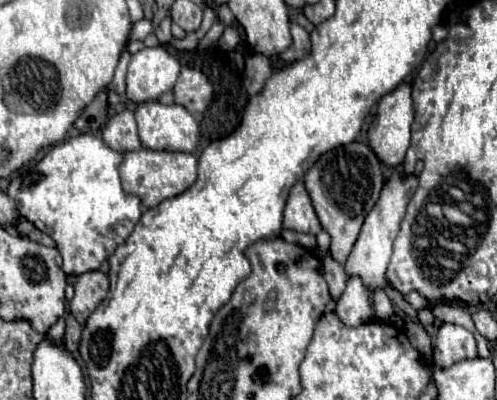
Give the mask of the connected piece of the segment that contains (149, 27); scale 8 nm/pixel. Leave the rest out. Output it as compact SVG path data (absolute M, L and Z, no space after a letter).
M143 18L139 20L138 23L133 24L132 31L129 35L129 40L144 41L144 37L146 37L148 33L152 33L152 31L154 31L154 25L152 21Z

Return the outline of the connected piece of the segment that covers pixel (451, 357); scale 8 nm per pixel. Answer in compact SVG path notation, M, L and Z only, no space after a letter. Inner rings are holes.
M444 323L440 327L434 345L434 363L440 369L448 369L456 361L472 359L476 355L476 339L468 329L452 323Z

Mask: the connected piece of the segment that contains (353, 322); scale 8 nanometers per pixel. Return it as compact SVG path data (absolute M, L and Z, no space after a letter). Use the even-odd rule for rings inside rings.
M352 277L348 281L346 291L340 297L340 301L336 303L334 313L348 327L360 327L360 325L374 319L374 309L372 309L372 303L370 303L370 295L368 295L366 287L362 285L362 281L358 277Z

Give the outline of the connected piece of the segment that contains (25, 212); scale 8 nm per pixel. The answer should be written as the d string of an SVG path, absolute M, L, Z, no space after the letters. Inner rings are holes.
M82 133L54 145L46 157L30 171L10 181L8 195L14 199L18 213L36 225L42 233L50 235L56 249L62 255L62 271L68 275L82 275L88 271L98 271L104 261L114 253L114 249L128 239L136 221L142 215L142 201L138 195L130 195L122 189L118 167L124 153L110 149L104 141L92 133Z

